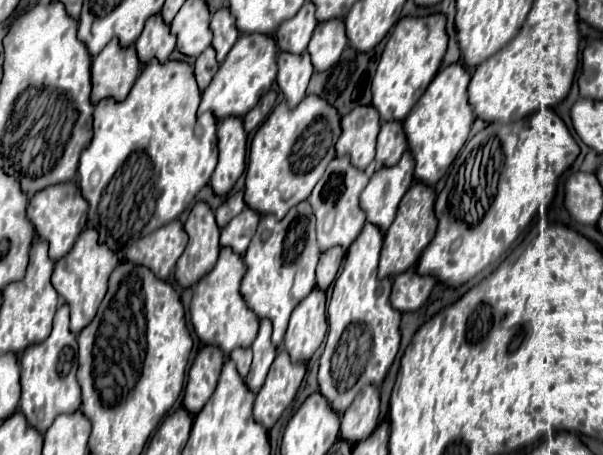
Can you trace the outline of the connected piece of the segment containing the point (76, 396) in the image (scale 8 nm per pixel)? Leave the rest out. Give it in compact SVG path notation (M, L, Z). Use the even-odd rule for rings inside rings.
M62 305L56 311L54 329L50 337L44 343L28 347L20 357L20 367L22 367L20 411L28 419L30 427L34 427L40 433L44 433L58 415L78 411L82 403L82 389L78 387L76 381L76 357L74 357L74 353L78 351L78 341L76 335L70 333L68 323L70 323L70 311L68 305Z

